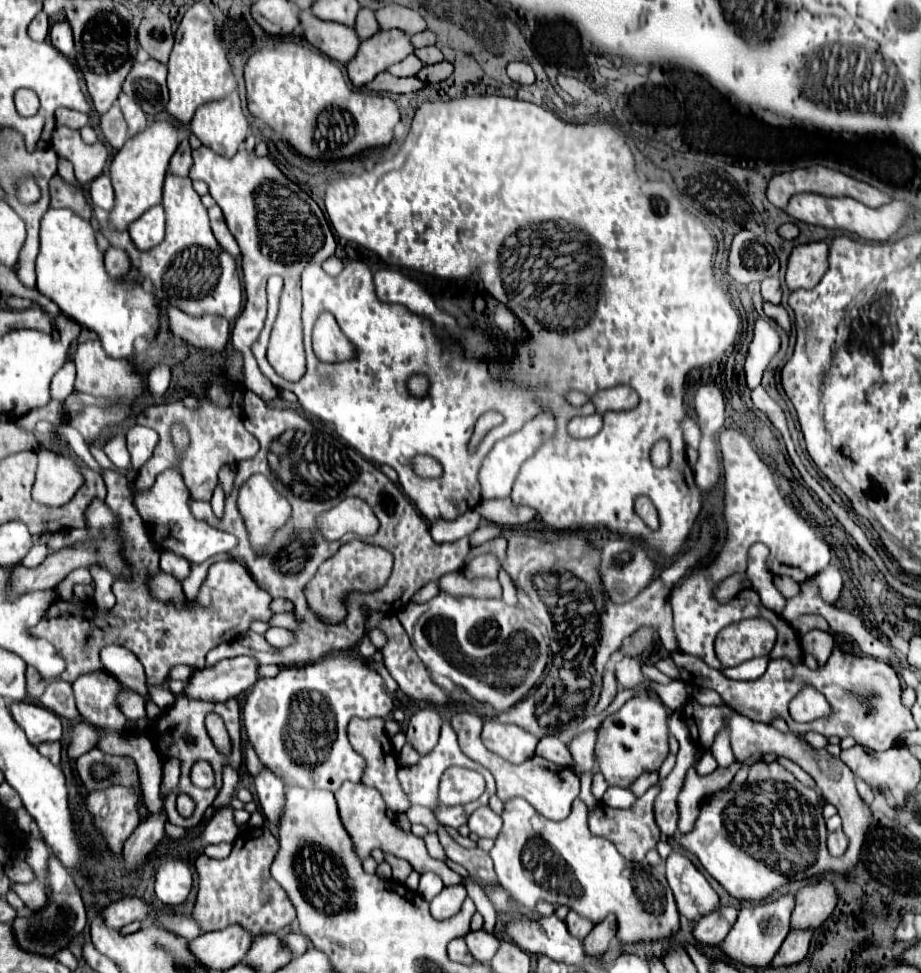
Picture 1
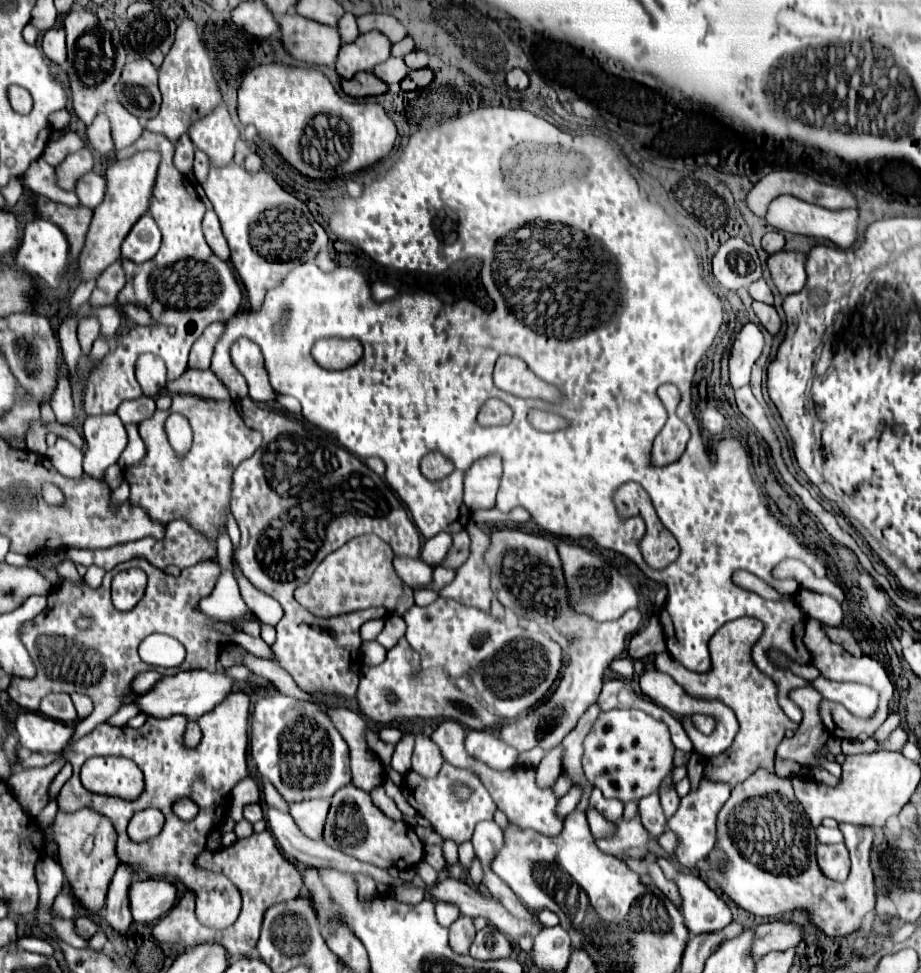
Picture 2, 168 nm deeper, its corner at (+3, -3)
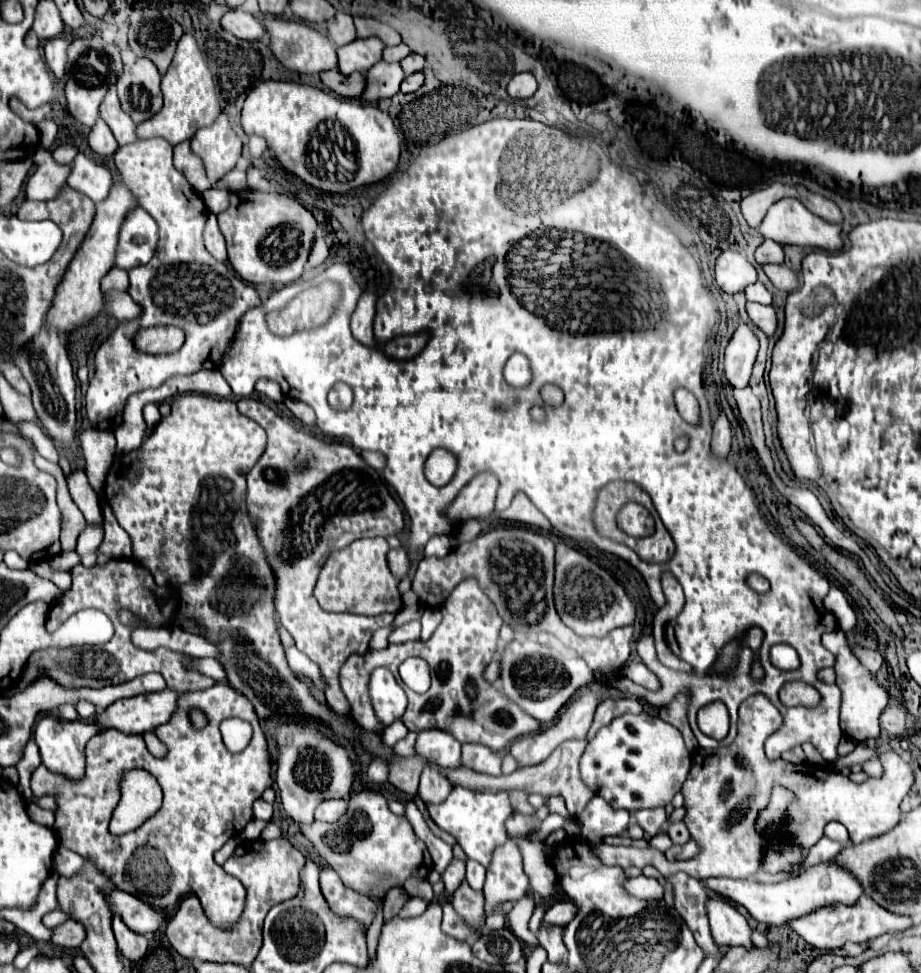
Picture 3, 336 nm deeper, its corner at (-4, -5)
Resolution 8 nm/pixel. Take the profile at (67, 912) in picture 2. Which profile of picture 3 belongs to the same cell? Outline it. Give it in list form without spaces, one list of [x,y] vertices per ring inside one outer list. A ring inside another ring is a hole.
[[[55,909],[55,911],[51,911],[51,913],[47,913],[47,915],[43,917],[43,925],[45,925],[45,927],[49,927],[49,929],[53,929],[53,927],[61,925],[63,921],[67,921],[67,919],[69,919],[69,915],[65,915],[63,911]]]

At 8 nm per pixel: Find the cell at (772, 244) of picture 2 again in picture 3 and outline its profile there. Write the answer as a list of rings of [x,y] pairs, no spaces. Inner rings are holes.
[[[763,241],[757,251],[755,251],[755,261],[759,265],[765,265],[765,263],[773,263],[773,265],[783,265],[783,247],[779,243],[773,243],[773,241]]]

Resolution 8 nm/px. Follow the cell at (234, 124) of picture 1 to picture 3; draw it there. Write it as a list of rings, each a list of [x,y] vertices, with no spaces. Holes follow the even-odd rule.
[[[219,115],[213,125],[203,127],[191,139],[191,151],[203,161],[211,183],[227,175],[241,157],[241,139],[231,129],[227,115]]]

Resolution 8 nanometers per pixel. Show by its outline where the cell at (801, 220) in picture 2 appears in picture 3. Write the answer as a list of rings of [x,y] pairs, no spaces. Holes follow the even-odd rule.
[[[781,199],[767,211],[763,223],[759,225],[759,233],[765,239],[777,241],[779,245],[799,245],[799,247],[817,247],[825,251],[841,249],[841,225],[833,225],[823,221],[821,217],[807,211],[797,199]]]

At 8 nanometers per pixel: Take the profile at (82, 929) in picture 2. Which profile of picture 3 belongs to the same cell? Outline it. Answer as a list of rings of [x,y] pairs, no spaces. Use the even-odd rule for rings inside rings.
[[[67,919],[65,923],[61,923],[53,929],[49,941],[55,945],[61,945],[65,949],[73,949],[73,947],[79,947],[83,939],[85,939],[85,927],[73,919]]]

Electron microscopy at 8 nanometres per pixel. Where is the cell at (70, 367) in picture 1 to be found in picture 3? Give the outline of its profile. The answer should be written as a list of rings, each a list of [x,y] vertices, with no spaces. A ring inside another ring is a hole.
[[[86,429],[77,432],[77,437],[83,447],[85,455],[85,473],[95,489],[95,493],[101,497],[101,487],[105,481],[105,473],[111,465],[116,454],[116,439],[112,431],[101,431],[100,429]]]

